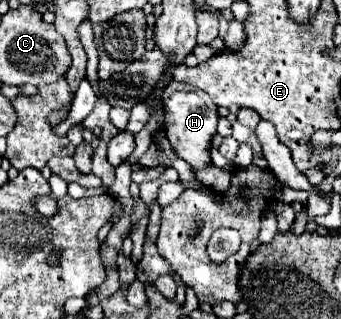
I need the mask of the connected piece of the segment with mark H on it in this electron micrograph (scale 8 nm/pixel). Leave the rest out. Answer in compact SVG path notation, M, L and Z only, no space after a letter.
M173 79L163 91L163 107L165 107L165 133L177 155L185 159L193 169L205 169L211 163L209 147L217 131L219 119L217 107L211 101L211 97L193 85L179 83Z

